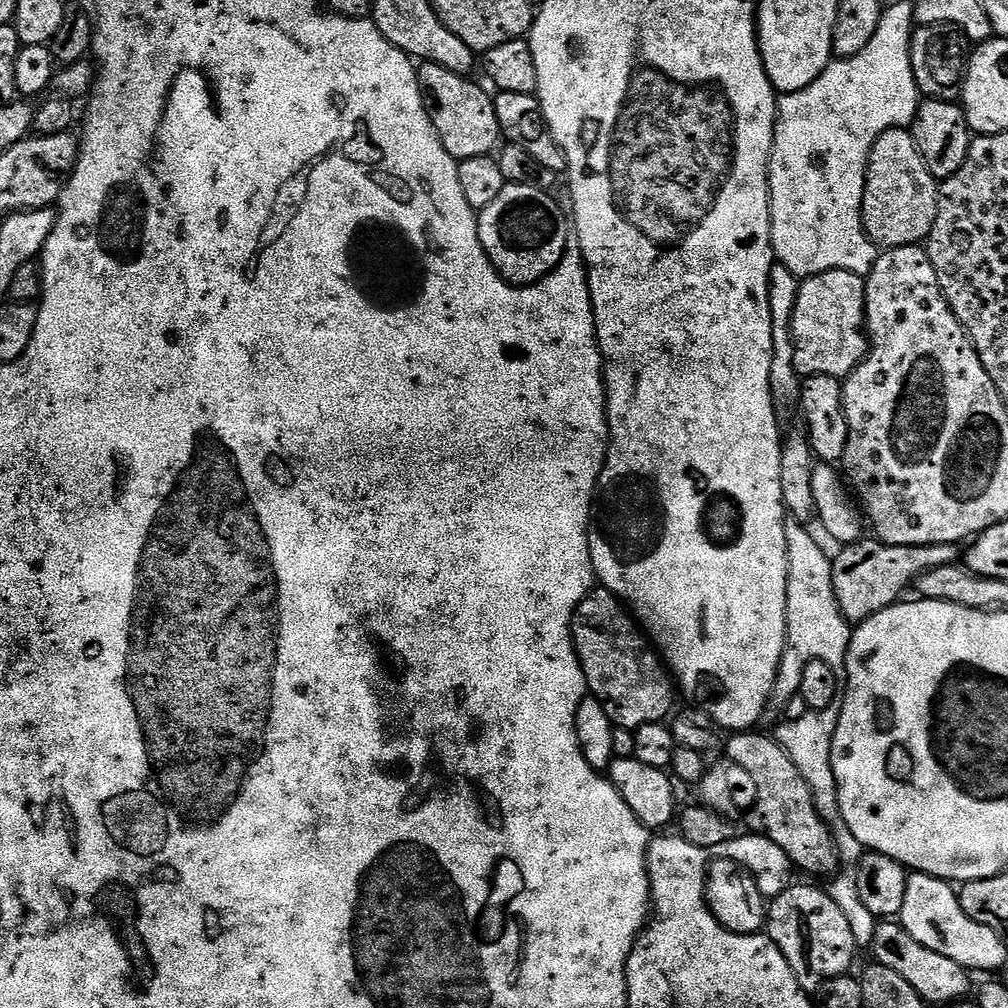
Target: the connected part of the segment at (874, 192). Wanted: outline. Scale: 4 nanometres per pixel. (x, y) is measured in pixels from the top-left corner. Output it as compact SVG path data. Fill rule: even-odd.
M887 128L885 132L878 138L878 142L874 142L874 150L872 151L872 161L868 164L868 177L866 178L866 190L864 191L864 228L868 232L868 237L873 240L881 249L901 248L902 246L910 246L911 244L923 245L932 227L936 221L936 215L940 209L940 184L932 171L928 168L926 158L922 158L922 150L916 142L916 137L908 128Z

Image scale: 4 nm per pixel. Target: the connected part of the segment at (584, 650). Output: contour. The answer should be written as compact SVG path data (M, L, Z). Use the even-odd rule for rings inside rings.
M593 587L588 597L576 607L576 618L572 621L572 640L580 655L584 676L588 679L588 692L604 703L604 709L610 714L617 729L635 730L647 724L667 721L673 715L677 707L676 692L678 696L678 684L673 673L646 635L645 629L638 623L637 617L626 607L625 601L614 595L609 588Z

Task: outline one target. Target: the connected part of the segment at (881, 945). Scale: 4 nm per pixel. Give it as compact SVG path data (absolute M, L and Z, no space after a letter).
M884 922L879 925L874 943L874 950L877 950L879 963L890 966L890 970L898 970L914 990L929 1005L948 1004L951 1000L960 1000L972 988L972 980L969 969L961 966L954 958L946 954L940 954L938 950L930 950L915 940L911 934L904 929L899 922Z

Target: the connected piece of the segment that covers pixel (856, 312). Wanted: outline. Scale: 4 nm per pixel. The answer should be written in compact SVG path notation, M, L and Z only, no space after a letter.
M830 270L824 272L820 276L807 277L801 283L800 290L798 292L798 298L796 299L796 306L794 308L794 314L792 315L792 344L796 350L794 352L794 364L797 373L801 377L807 378L810 376L834 376L837 378L847 378L859 364L862 363L865 356L870 351L870 340L866 335L866 299L865 299L866 280L865 277L854 274L853 272L847 272L846 270Z

